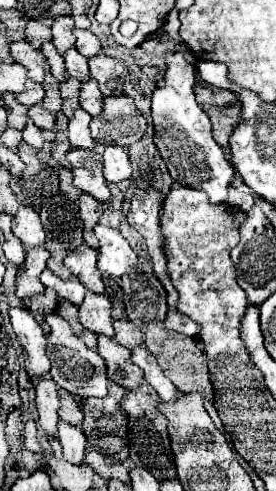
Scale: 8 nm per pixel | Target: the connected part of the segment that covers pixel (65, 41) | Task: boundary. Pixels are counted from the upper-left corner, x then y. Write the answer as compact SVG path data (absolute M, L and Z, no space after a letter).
M58 17L52 25L52 43L56 45L56 49L60 51L60 55L64 55L68 49L74 47L76 39L72 35L74 31L74 19L72 17Z

